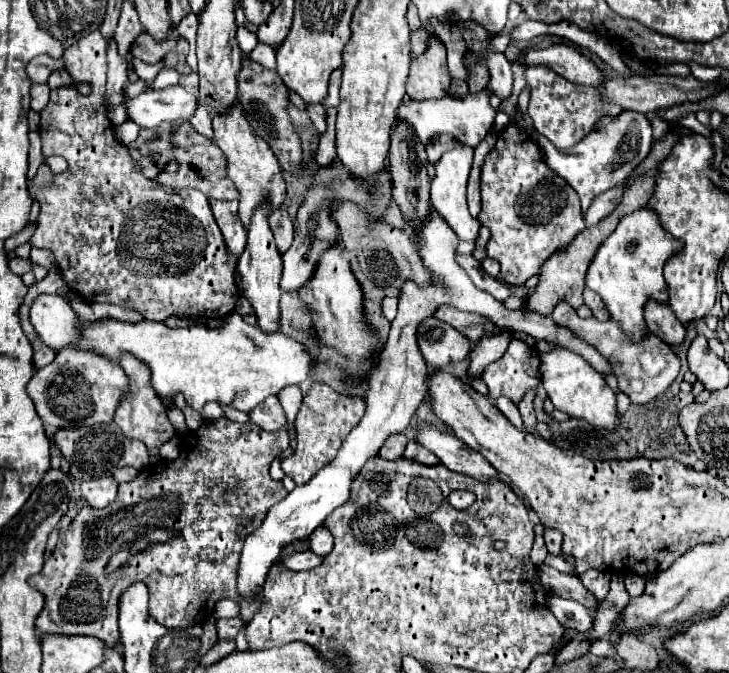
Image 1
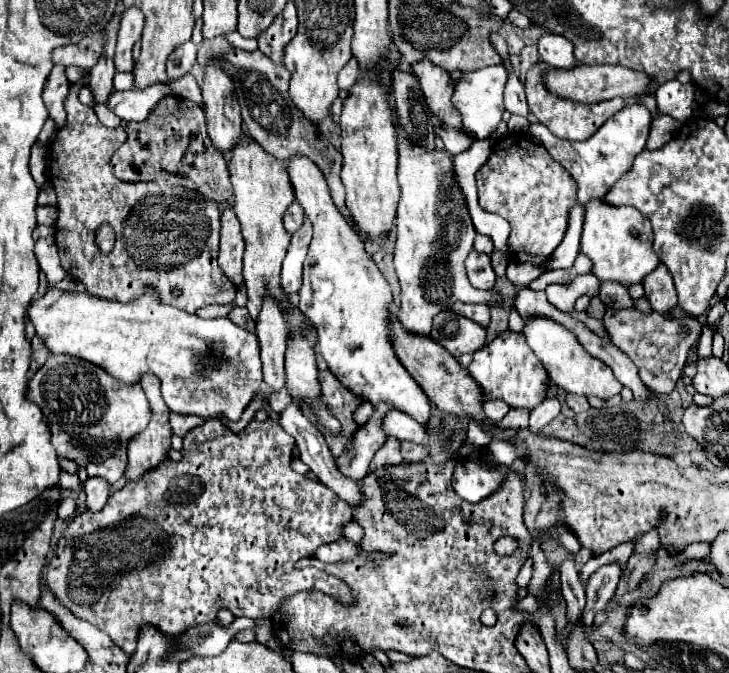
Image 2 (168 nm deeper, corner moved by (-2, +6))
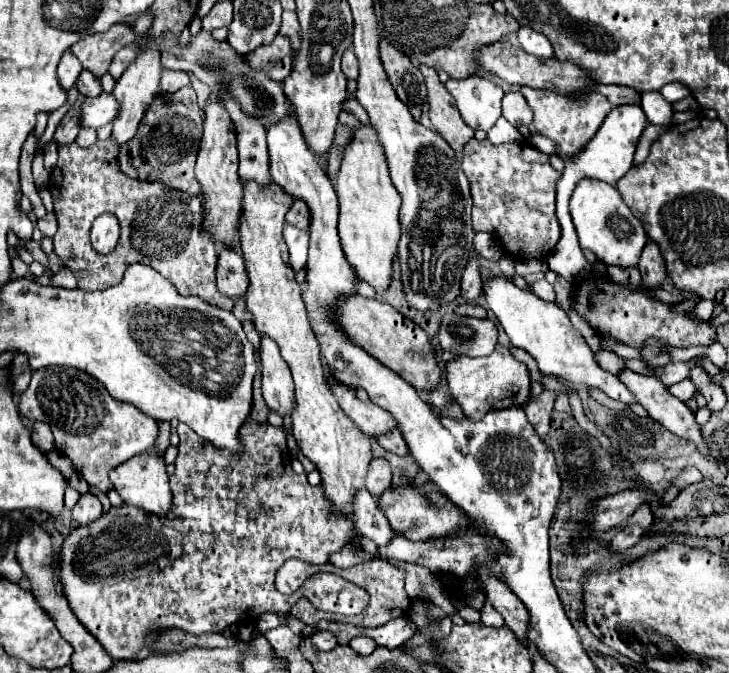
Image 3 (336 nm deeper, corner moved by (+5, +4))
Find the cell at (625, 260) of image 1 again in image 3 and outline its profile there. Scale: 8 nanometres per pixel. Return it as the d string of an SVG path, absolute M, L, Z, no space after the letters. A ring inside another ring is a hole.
M582 178L574 194L570 198L570 212L572 220L580 238L580 246L586 250L592 250L598 260L606 264L616 264L622 268L638 266L642 248L648 242L648 236L644 234L644 226L638 218L634 218L632 210L628 210L626 202L620 198L620 192L616 186L600 180L588 180Z

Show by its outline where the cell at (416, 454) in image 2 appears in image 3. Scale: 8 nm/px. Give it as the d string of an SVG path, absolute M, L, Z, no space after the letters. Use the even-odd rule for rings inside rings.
M390 430L388 434L380 434L376 436L376 442L386 448L388 452L394 452L398 456L408 456L408 446L404 444L404 438L398 430Z

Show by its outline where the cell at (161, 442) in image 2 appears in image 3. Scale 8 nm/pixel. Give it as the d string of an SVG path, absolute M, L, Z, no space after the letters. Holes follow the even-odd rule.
M158 422L158 426L160 426L160 436L156 440L156 446L144 456L130 458L128 462L116 466L116 470L112 470L112 474L110 474L110 480L124 502L138 506L140 510L144 510L148 514L156 514L156 516L164 518L172 506L172 492L168 486L168 474L166 474L163 456L163 452L170 446L171 425L170 422Z

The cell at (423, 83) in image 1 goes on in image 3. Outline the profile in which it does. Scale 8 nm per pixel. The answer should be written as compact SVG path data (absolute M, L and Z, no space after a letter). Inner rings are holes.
M420 66L420 72L426 78L428 86L428 104L430 104L430 120L436 132L454 148L454 152L462 152L464 144L474 136L474 130L462 120L454 98L448 94L444 84L438 80L438 72Z

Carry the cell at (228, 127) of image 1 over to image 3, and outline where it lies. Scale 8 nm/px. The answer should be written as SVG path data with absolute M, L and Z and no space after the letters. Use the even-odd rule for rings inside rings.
M244 184L242 198L242 222L240 222L240 248L244 252L244 264L250 278L248 292L244 296L248 310L254 314L254 326L260 334L272 338L280 346L282 358L288 362L296 386L296 410L292 412L292 432L302 454L316 466L322 478L324 498L330 504L330 512L344 516L352 524L350 548L362 550L362 534L354 524L352 498L364 488L368 464L372 460L370 436L364 434L350 418L340 410L328 382L324 380L320 364L318 340L312 332L302 300L302 288L294 280L296 272L288 262L288 248L282 238L284 216L290 210L294 198L280 190L280 186Z

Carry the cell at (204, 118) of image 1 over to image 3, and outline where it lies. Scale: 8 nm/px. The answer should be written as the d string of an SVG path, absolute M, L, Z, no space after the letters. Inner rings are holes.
M162 70L162 78L160 78L160 92L176 92L184 86L190 84L190 78L186 72L182 70Z

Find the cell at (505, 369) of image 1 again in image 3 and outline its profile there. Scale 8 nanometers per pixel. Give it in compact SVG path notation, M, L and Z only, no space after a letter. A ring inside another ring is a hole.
M498 344L494 354L486 358L456 356L446 362L446 382L454 400L462 406L466 418L480 420L490 410L500 410L506 406L522 406L530 396L530 374L524 362L518 362L512 352Z

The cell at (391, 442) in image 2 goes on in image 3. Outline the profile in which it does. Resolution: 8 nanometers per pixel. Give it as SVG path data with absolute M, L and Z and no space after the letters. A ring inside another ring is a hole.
M374 458L370 462L370 470L366 476L366 490L374 496L374 500L378 500L378 496L384 490L390 490L392 486L392 472L390 472L390 464L386 458Z

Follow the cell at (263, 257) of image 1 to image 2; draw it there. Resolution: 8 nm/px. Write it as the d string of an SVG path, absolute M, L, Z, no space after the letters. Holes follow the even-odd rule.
M267 296L263 300L263 308L255 320L257 338L261 344L261 360L263 360L263 376L275 392L285 386L285 368L283 356L287 346L287 318L279 312L279 304Z

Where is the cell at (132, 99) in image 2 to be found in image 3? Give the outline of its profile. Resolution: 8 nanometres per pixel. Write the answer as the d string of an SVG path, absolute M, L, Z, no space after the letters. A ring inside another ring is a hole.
M102 92L98 98L84 98L84 108L80 112L80 128L94 128L112 122L118 114L118 102L112 94Z

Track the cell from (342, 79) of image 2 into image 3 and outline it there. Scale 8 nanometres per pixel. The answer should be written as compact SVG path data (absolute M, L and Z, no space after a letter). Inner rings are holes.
M348 48L344 52L344 56L342 56L342 72L346 74L348 80L358 78L358 58L356 58L356 54L354 54L352 48Z

